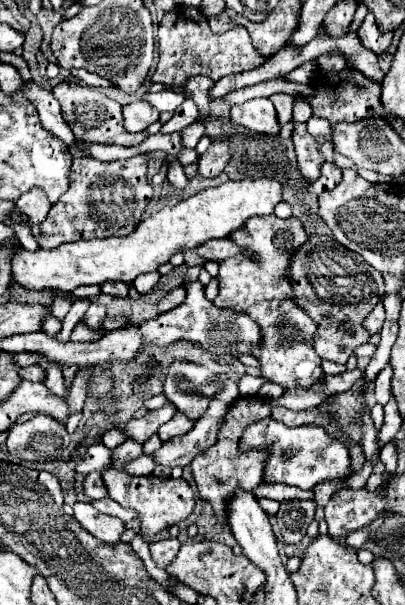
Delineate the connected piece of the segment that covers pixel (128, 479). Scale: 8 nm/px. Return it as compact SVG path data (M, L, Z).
M108 468L104 472L104 484L112 500L140 512L140 530L146 536L158 534L162 528L170 528L172 524L182 522L184 518L190 516L194 508L194 492L190 490L188 482L182 478L174 480L174 478L156 478L156 476L130 476L124 470Z

